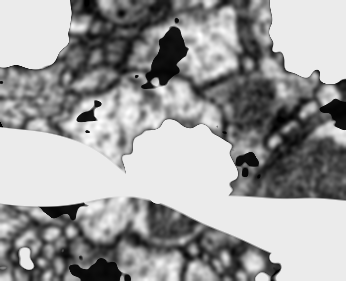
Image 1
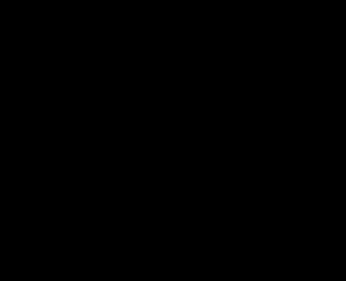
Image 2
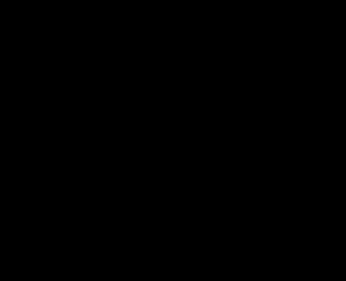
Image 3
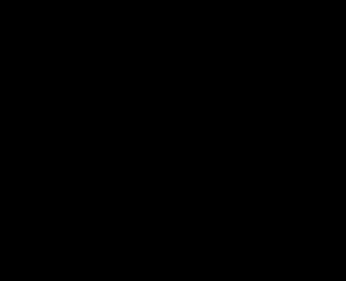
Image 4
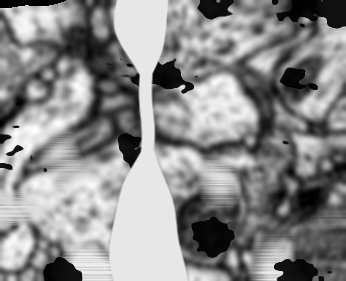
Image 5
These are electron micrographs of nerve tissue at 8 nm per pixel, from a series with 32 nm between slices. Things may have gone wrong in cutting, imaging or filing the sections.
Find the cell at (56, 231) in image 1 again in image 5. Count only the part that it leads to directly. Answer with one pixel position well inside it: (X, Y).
(41, 261)

